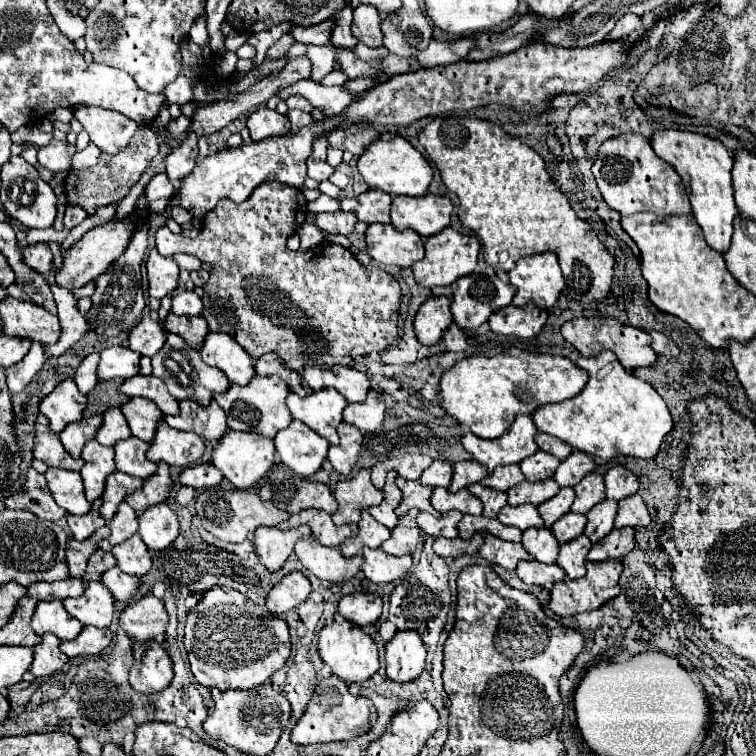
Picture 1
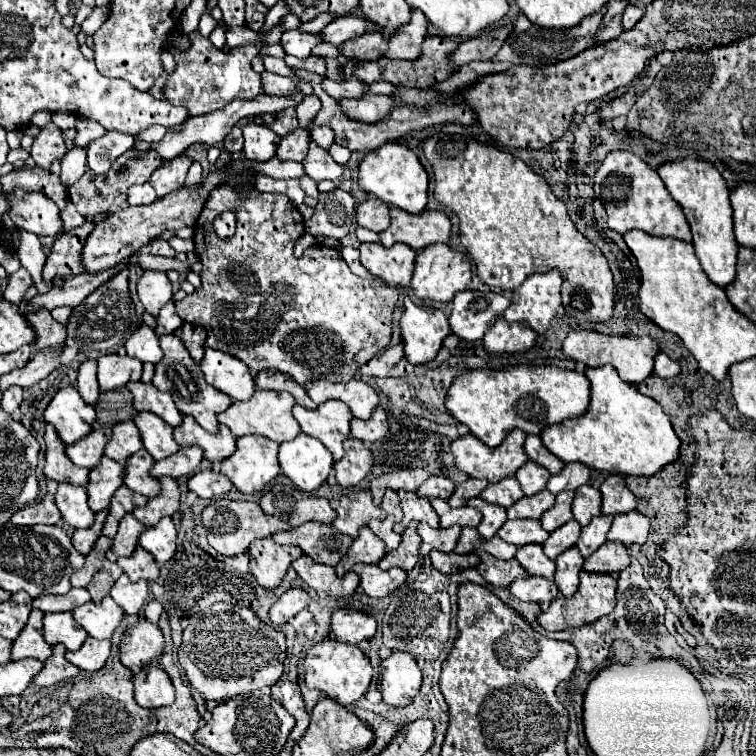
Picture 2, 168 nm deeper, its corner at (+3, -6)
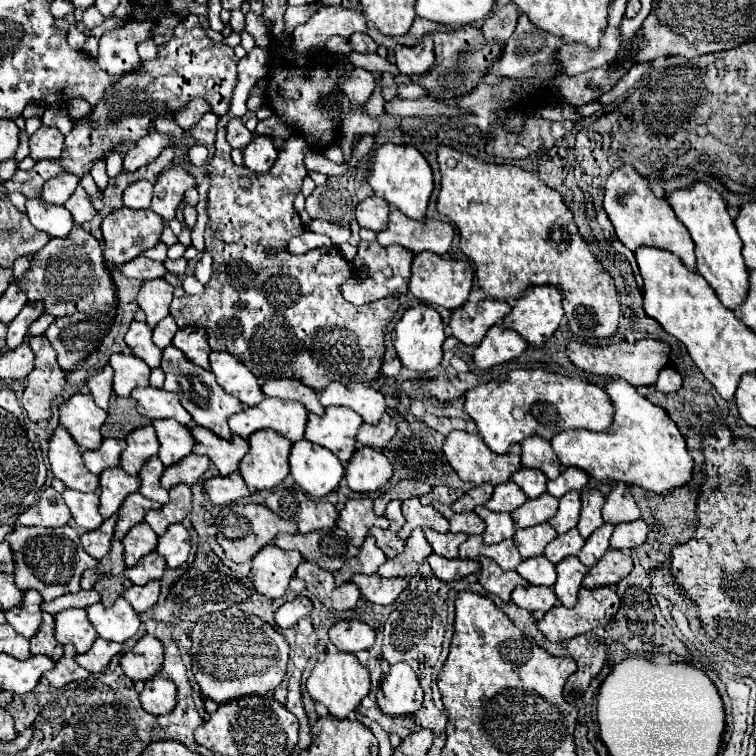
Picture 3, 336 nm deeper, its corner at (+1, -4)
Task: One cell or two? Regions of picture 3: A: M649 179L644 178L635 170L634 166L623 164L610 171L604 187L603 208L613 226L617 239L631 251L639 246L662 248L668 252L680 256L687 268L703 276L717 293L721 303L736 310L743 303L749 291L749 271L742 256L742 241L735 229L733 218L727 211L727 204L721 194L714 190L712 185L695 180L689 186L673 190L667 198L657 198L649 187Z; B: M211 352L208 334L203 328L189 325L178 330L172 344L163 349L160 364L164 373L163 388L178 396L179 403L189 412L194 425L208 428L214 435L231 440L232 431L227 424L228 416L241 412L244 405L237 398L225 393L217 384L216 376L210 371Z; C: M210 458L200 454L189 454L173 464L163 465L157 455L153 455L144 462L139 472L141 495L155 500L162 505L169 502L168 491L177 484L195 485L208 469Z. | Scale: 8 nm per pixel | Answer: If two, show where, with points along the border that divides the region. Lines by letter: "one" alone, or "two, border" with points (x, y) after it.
A: two, border (666, 198), (674, 214), (684, 225), (693, 242), (695, 269)
B: two, border (172, 342), (194, 363), (209, 369)
C: two, border (166, 467), (160, 473), (159, 483), (167, 491)

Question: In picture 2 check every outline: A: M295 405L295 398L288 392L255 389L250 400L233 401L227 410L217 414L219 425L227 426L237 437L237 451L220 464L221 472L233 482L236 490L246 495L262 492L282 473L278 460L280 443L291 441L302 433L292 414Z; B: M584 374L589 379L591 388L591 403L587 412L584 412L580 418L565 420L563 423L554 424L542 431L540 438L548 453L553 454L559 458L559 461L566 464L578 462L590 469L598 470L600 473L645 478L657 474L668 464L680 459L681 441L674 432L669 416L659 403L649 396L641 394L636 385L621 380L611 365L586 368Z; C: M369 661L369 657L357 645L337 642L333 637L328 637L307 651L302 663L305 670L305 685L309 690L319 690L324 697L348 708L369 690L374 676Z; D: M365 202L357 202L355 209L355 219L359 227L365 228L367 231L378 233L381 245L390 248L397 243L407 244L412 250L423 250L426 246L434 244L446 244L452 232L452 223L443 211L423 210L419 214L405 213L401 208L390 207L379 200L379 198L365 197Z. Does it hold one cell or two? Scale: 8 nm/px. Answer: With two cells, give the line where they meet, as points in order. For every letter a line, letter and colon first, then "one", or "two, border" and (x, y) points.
A: two, border (237, 438), (241, 435), (258, 434), (279, 443)
B: one
C: one
D: two, border (390, 207), (388, 225), (378, 233)

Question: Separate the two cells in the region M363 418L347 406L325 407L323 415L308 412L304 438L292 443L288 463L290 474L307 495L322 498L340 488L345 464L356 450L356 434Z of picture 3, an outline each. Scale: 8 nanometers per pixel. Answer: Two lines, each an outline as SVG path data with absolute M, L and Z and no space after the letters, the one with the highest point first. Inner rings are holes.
M347 406L325 407L323 415L308 412L304 438L333 452L341 463L348 463L356 450L356 434L363 418Z
M302 438L292 443L288 463L290 474L307 495L322 498L340 488L345 464L324 446Z

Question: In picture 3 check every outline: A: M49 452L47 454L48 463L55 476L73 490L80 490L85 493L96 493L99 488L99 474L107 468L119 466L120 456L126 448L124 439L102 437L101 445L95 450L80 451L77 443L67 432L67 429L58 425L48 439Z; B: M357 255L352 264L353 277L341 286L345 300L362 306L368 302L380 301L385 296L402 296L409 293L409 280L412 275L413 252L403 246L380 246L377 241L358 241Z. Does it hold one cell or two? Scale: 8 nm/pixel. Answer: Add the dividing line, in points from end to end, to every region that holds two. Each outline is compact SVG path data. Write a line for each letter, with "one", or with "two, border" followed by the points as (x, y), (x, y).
A: two, border (82, 451), (82, 462), (92, 473), (97, 475)
B: one

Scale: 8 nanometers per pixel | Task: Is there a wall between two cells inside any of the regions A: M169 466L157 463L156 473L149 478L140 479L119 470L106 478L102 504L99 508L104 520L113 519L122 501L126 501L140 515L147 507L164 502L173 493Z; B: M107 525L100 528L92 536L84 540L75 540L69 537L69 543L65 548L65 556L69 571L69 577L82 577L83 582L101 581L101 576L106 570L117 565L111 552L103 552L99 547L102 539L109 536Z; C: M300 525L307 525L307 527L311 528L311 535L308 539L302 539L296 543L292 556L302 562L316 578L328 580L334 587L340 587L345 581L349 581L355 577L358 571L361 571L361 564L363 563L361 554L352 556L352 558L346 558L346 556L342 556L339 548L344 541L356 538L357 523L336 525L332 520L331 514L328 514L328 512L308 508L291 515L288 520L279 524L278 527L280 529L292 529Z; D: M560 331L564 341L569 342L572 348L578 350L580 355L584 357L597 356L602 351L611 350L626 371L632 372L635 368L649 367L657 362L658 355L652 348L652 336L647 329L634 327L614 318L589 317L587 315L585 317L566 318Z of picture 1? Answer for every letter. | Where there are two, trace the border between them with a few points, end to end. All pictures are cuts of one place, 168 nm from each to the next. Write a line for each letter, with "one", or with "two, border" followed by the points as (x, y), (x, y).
A: two, border (143, 479), (141, 486), (127, 494), (124, 497), (125, 500)
B: two, border (98, 546), (87, 560), (86, 567), (80, 574), (81, 576)
C: two, border (311, 535), (324, 545), (338, 547)
D: one

